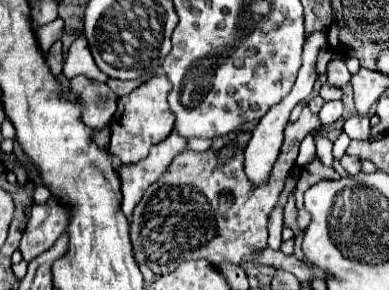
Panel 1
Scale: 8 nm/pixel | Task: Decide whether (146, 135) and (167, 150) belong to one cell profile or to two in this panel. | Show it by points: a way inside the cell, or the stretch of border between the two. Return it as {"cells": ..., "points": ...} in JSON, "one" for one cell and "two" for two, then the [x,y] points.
{"cells":"two","points":[[118,164],[136,164],[144,160],[144,157],[148,156],[150,149],[160,144],[165,138],[168,138],[174,129]]}

